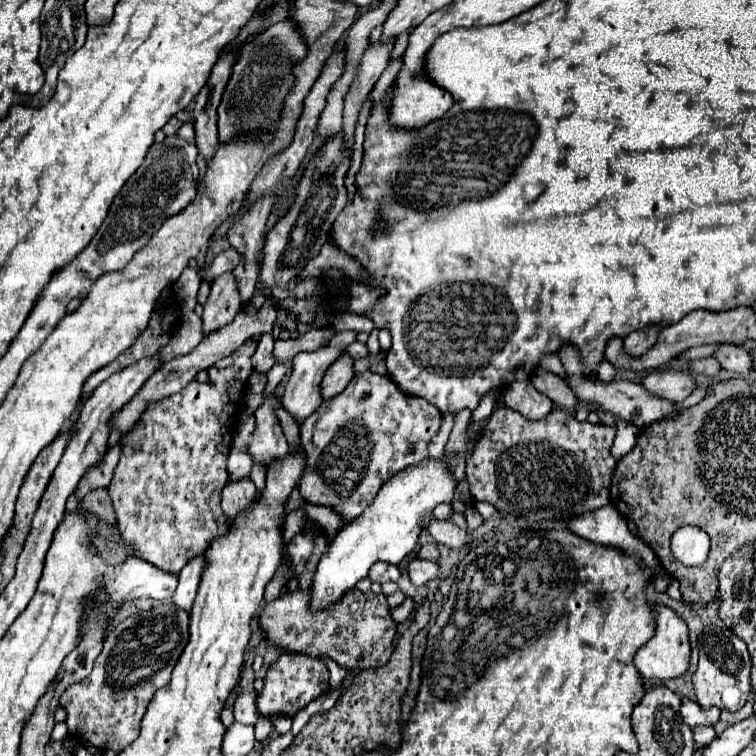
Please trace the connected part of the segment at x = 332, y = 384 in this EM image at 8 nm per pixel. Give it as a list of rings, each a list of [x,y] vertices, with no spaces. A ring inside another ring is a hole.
[[[340,356],[324,374],[322,382],[320,382],[320,392],[322,392],[322,400],[326,398],[334,398],[336,394],[340,394],[346,384],[354,378],[354,370],[352,370],[352,358],[350,356]]]

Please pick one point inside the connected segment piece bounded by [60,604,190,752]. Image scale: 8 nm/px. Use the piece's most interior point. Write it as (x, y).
(105, 709)

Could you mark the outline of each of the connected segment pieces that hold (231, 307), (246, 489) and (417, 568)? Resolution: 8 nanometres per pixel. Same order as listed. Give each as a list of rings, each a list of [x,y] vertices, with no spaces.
[[[226,272],[212,282],[208,302],[204,304],[204,314],[202,314],[204,336],[230,324],[238,312],[240,312],[238,288],[232,272]]]
[[[248,478],[240,482],[228,482],[222,492],[222,510],[228,520],[234,520],[246,514],[246,510],[254,504],[256,498],[258,498],[258,490]]]
[[[414,558],[408,564],[408,578],[412,584],[428,584],[432,580],[438,578],[438,562],[430,562],[430,560],[420,560]]]

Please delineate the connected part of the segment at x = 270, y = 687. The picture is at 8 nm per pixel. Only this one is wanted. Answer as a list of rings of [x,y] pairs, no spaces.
[[[282,654],[278,662],[274,662],[264,678],[264,690],[258,694],[256,704],[258,712],[262,716],[294,716],[298,710],[302,710],[308,702],[318,698],[322,692],[328,690],[328,668],[324,662],[304,662],[304,656],[300,654]]]

